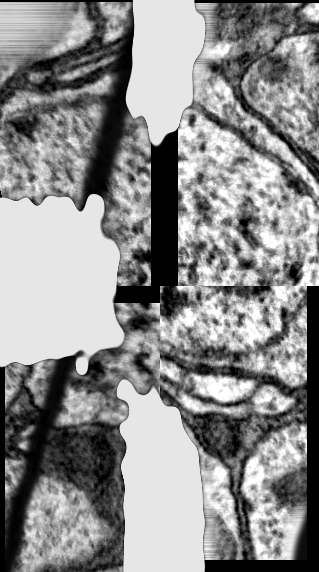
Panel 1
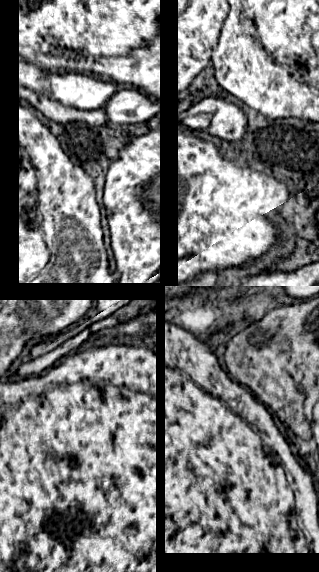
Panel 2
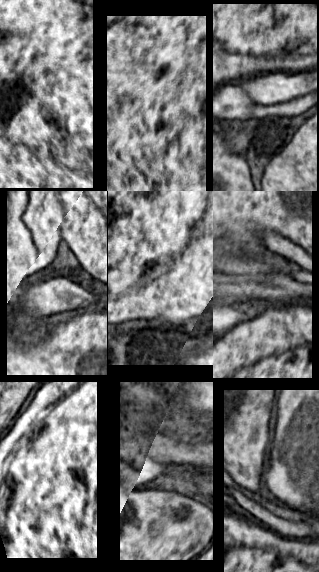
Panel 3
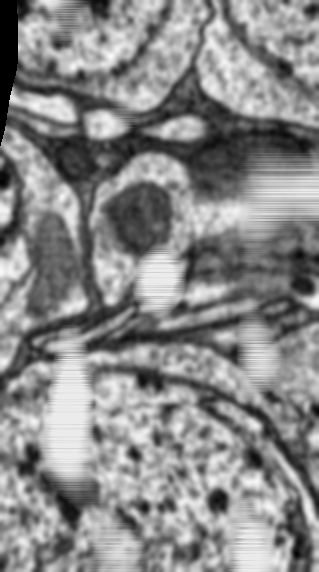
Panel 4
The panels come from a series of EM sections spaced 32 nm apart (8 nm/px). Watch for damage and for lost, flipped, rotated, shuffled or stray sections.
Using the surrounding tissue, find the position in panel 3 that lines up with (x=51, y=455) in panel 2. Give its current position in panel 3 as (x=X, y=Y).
(x=23, y=31)

